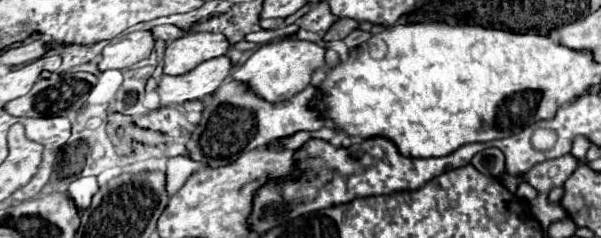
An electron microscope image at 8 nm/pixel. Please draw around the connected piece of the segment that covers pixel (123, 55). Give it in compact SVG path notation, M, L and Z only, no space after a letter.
M139 30L131 34L123 34L121 40L109 42L103 50L103 58L99 62L99 70L111 68L131 68L139 60L147 58L155 46L155 38L149 30Z

